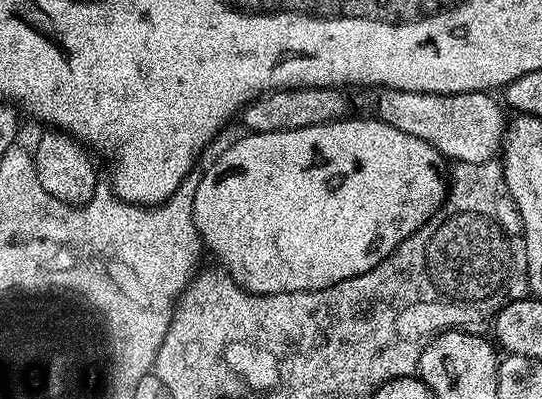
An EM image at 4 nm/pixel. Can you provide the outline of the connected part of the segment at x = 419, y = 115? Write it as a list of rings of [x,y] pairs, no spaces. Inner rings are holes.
[[[380,88],[375,97],[375,109],[378,120],[389,123],[389,127],[397,127],[397,131],[405,131],[405,135],[413,135],[413,139],[421,139],[442,153],[444,158],[455,163],[473,163],[485,165],[500,156],[503,147],[503,134],[507,132],[508,118],[503,117],[505,109],[498,100],[495,101],[490,92],[478,93],[418,93],[417,91],[401,91],[400,89]]]

